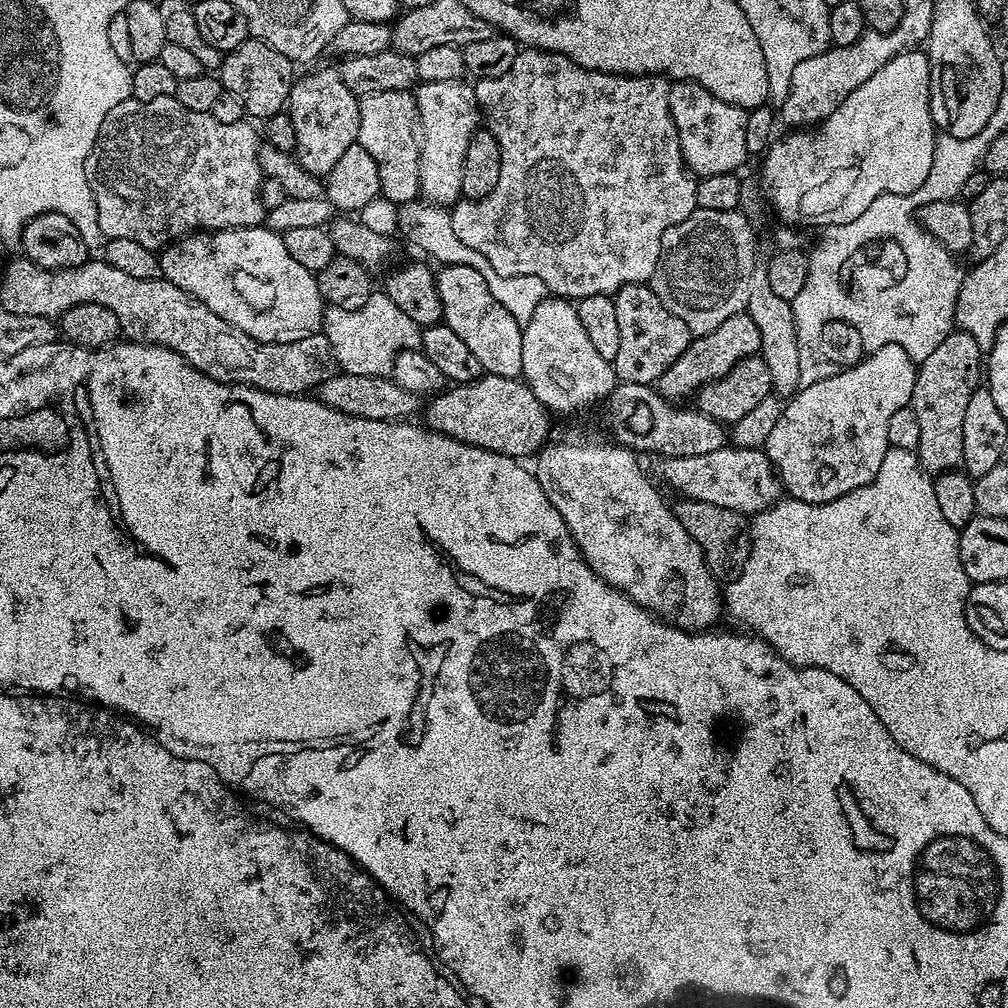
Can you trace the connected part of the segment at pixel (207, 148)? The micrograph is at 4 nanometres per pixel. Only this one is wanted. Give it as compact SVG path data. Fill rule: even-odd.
M131 98L122 100L114 106L114 110L110 110L110 114L106 114L106 118L98 130L98 138L94 142L88 161L84 164L84 169L92 197L96 203L98 226L102 226L102 237L109 240L130 238L141 246L160 250L173 243L177 238L183 237L185 234L195 233L197 230L257 227L265 219L266 211L259 201L260 183L262 181L262 148L260 150L260 140L256 137L255 130L248 125L248 122L223 124L207 112L191 112L174 98L169 99L167 104L168 112L163 108L165 105L160 102L149 106Z

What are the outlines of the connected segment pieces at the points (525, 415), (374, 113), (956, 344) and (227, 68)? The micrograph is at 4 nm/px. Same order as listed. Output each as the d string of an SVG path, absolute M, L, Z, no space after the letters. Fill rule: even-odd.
M484 374L441 391L432 401L428 408L427 427L433 432L453 436L463 444L472 444L475 448L525 458L530 454L532 456L548 436L549 413L520 378Z
M386 90L360 100L358 143L378 166L380 196L395 206L415 201L420 190L420 146L416 97L411 91Z
M953 330L947 338L916 368L916 385L910 407L918 418L920 467L928 474L939 474L955 469L963 461L962 422L966 406L978 391L982 380L982 344L969 332Z
M250 38L242 46L227 53L218 69L218 79L225 93L237 96L249 117L269 118L285 111L294 83L293 61L260 40Z

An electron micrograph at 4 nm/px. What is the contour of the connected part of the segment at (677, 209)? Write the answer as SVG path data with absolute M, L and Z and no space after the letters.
M528 48L517 51L514 66L510 66L510 70L502 74L502 78L476 80L474 87L483 123L487 131L494 134L500 147L502 166L498 174L498 186L494 186L490 195L483 200L455 205L451 219L458 239L480 253L483 263L491 267L496 276L534 275L542 280L549 293L560 298L615 294L619 288L628 284L651 281L654 270L660 263L660 239L663 238L664 231L685 223L689 219L688 215L697 211L697 181L686 171L684 155L680 153L678 130L674 126L668 105L669 81L664 76L621 76L611 72L589 72L586 68L579 68L569 56L560 52L542 52L538 48Z

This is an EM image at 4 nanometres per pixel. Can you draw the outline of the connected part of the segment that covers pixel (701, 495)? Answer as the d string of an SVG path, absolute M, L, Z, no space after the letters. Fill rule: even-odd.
M725 446L710 450L710 454L679 457L675 464L672 484L689 501L728 508L737 514L755 514L777 499L778 480L767 455L762 454L760 448Z

